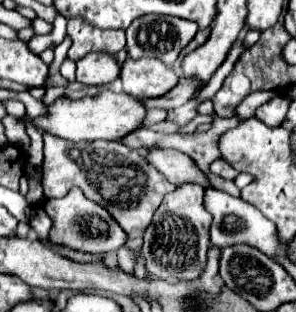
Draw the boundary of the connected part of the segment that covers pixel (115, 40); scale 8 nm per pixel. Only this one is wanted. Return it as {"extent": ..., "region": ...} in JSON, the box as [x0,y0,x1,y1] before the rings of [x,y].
{"extent":[66,18,126,61],"region":[[[80,18],[68,19],[66,33],[72,40],[67,56],[73,61],[96,50],[116,54],[126,46],[124,30],[100,30]]]}

